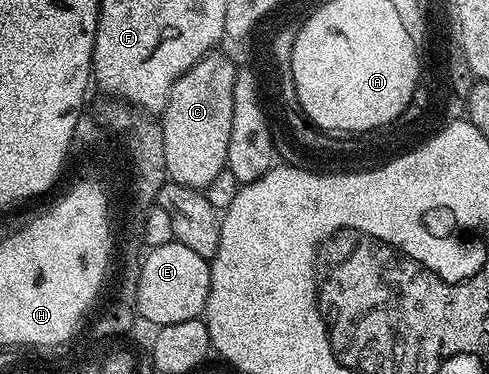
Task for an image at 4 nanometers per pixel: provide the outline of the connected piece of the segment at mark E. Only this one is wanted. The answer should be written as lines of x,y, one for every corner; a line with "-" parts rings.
172,241
146,252
137,283
135,309
139,317
155,321
160,327
177,325
177,321
198,319
206,312
210,288
210,262
197,257
193,249

